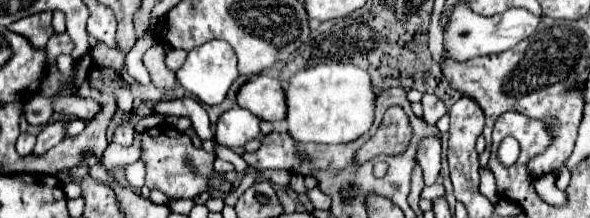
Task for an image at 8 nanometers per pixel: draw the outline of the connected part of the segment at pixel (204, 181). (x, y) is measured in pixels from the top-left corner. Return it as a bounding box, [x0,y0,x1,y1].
[140,124,231,198]

